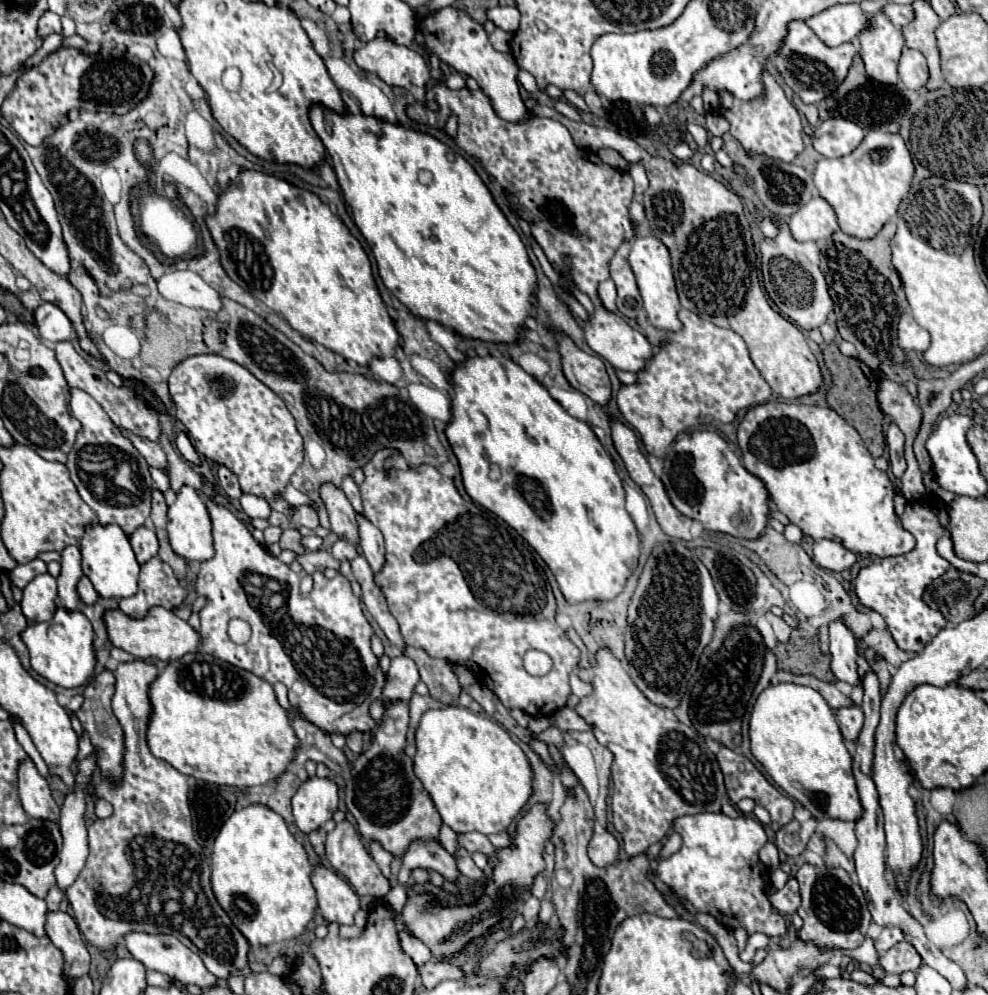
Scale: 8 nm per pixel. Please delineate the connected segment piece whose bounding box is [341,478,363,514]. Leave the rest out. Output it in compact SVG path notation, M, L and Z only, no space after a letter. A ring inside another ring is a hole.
M345 478L341 484L341 490L345 492L345 496L349 498L351 506L357 510L357 514L363 514L363 504L361 504L361 496L359 496L359 488L353 482L353 478Z

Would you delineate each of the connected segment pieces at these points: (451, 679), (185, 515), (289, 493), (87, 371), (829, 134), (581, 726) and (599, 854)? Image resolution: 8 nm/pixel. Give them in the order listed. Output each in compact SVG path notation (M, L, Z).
M411 646L405 648L405 654L411 660L415 660L415 664L419 666L419 676L427 684L431 698L439 700L441 704L457 702L457 698L461 694L461 686L459 686L457 676L453 674L453 668L449 662L431 658L425 650L411 648Z
M183 486L175 504L169 506L167 532L173 552L187 562L205 562L215 554L207 506L189 486Z
M291 484L287 486L281 496L293 507L311 504L309 497L301 491L295 489Z
M65 342L65 344L55 344L55 354L57 354L57 360L65 372L65 378L67 378L67 384L71 388L79 388L79 390L85 390L89 396L93 396L101 408L109 414L109 418L113 420L113 424L121 430L129 430L131 434L137 434L141 438L147 438L151 442L157 442L159 444L159 436L161 436L161 426L159 426L159 416L157 412L145 402L143 396L139 396L133 388L129 386L113 386L105 372L101 368L95 368L91 366L87 360L83 360L83 356L79 356L73 348L71 342Z
M829 118L815 130L815 138L813 146L817 152L825 158L839 158L851 154L861 144L863 130L845 118Z
M561 708L555 712L555 724L561 732L571 732L571 730L591 730L589 722L585 722L573 708Z
M611 832L595 834L589 842L589 858L595 866L609 866L619 858L619 842Z

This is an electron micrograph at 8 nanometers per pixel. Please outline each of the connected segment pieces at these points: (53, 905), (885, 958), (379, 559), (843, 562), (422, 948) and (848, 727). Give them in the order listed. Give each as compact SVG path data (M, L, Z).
M57 886L49 890L49 896L45 898L45 902L47 902L47 906L49 906L49 910L51 910L51 912L57 912L57 910L59 910L59 904L61 904L63 896L65 896L65 894L63 894Z
M899 942L887 954L881 956L881 968L887 974L901 974L907 970L917 970L921 966L921 956L909 942Z
M357 516L359 522L359 536L361 536L361 550L367 558L373 574L379 574L385 564L385 546L383 546L383 534L379 528L375 528L367 518Z
M823 538L813 544L813 560L815 560L815 564L819 564L827 570L847 570L855 564L857 558L841 542Z
M395 916L395 924L397 924L397 936L399 936L399 942L401 942L401 948L413 958L413 962L415 964L425 964L425 962L429 962L431 958L433 958L433 954L431 954L431 950L419 940L419 938L413 938L407 930L405 930L405 926L401 926L401 920Z
M851 706L851 708L841 708L835 712L837 720L839 720L839 728L841 728L841 734L847 742L851 744L857 744L857 738L861 734L861 726L863 726L863 710L859 706Z

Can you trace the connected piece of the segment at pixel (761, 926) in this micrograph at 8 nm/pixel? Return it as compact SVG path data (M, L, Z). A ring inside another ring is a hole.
M697 814L697 816L681 816L675 820L673 826L681 838L683 846L679 852L675 852L671 858L661 860L657 866L657 878L671 886L671 890L681 898L681 904L691 912L707 912L711 914L719 924L727 926L729 930L745 928L749 934L763 932L767 936L783 936L785 934L785 922L783 918L773 912L773 906L769 904L769 870L761 866L759 862L759 850L767 844L767 836L763 830L763 824L753 820L751 816L737 816L729 818L725 814Z

